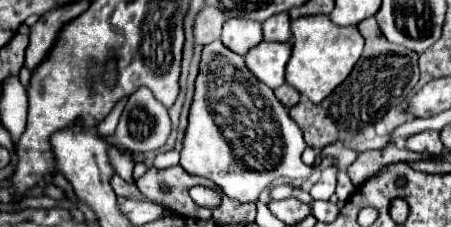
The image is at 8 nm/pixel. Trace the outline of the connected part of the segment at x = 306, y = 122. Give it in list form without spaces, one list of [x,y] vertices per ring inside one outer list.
[[[374,17],[362,21],[358,25],[366,45],[360,61],[354,65],[352,73],[346,77],[342,85],[338,85],[332,95],[328,95],[322,103],[314,105],[310,101],[300,99],[298,105],[294,105],[288,113],[298,123],[298,127],[304,133],[304,141],[308,147],[320,151],[326,145],[332,145],[336,141],[348,141],[356,137],[366,125],[372,125],[374,121],[382,119],[384,113],[388,113],[392,107],[400,105],[414,85],[418,83],[418,55],[402,45],[394,45],[382,37],[378,23]]]

